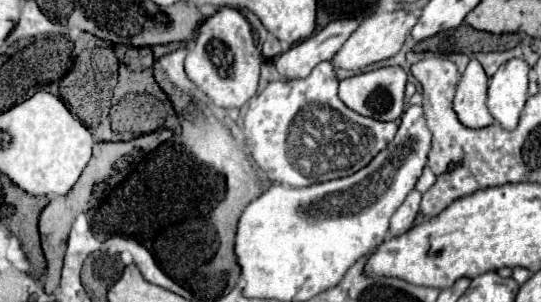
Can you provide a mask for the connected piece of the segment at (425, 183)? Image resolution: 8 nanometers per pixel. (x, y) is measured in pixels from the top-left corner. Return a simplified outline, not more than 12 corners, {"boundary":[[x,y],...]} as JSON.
{"boundary":[[426,167],[416,181],[416,189],[424,193],[434,185],[436,175]]}

